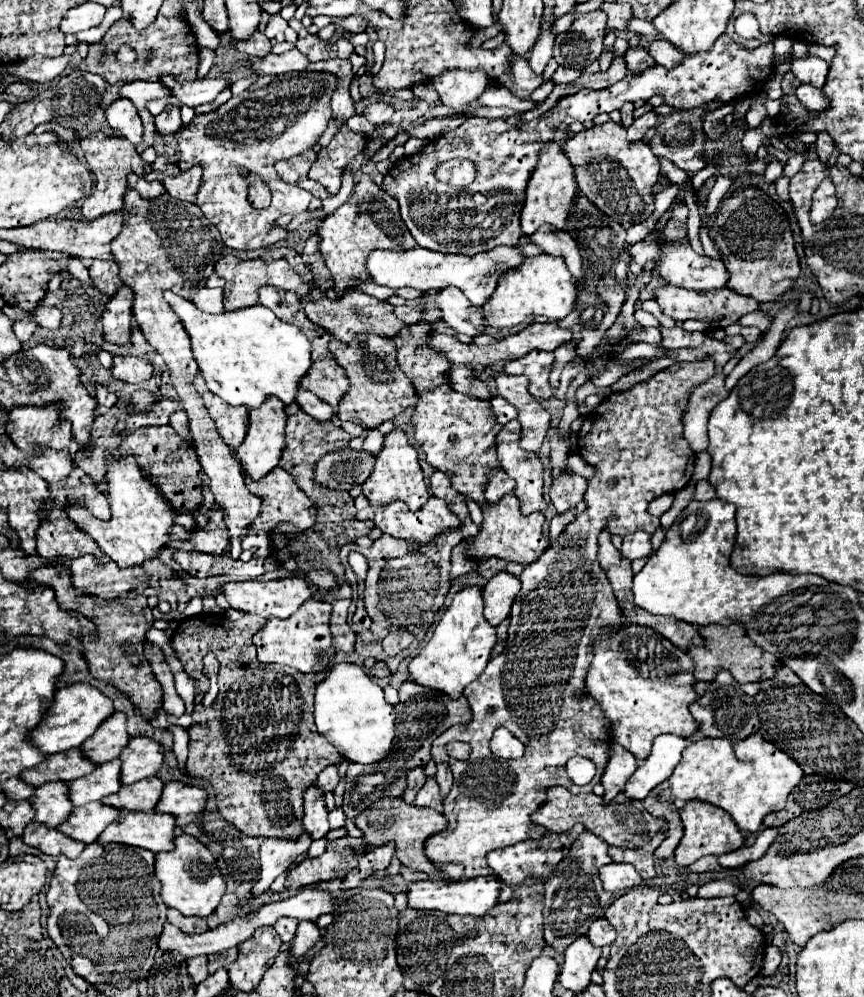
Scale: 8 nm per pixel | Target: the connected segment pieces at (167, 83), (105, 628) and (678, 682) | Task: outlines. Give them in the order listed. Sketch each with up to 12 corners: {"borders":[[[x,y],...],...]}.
{"borders":[[[170,73],[162,87],[180,103],[198,107],[230,87],[226,79],[196,79],[178,85]],[[44,567],[68,611],[96,621],[82,639],[90,675],[122,691],[146,721],[162,707],[142,645],[148,609],[72,589],[68,569]],[[650,627],[600,635],[588,693],[636,759],[690,739],[694,663]]]}

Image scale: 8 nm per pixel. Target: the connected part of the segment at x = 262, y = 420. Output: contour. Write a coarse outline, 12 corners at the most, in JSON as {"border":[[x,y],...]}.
{"border":[[280,399],[250,411],[242,475],[268,475],[286,449]]}

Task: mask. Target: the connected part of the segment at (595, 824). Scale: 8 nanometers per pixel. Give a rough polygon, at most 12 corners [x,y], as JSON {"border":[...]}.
{"border":[[550,787],[532,815],[566,833],[582,823],[612,847],[638,849],[664,827],[640,801],[602,805]]}

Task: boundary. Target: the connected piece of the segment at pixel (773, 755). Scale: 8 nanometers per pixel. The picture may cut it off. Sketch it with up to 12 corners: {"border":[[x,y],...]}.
{"border":[[760,735],[692,741],[670,797],[756,833],[804,771]]}

